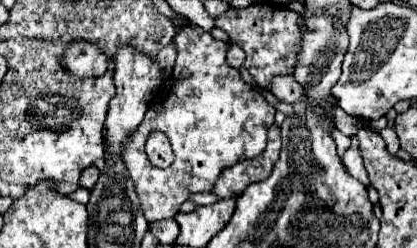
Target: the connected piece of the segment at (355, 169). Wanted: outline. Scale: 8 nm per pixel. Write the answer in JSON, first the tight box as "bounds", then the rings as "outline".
{"bounds":[343,137,369,187],"outline":[[[351,137],[351,147],[347,149],[347,153],[343,155],[343,167],[345,171],[355,177],[357,181],[361,181],[365,187],[369,187],[369,179],[367,179],[367,171],[363,167],[363,159],[361,153],[357,151],[357,137]]]}

